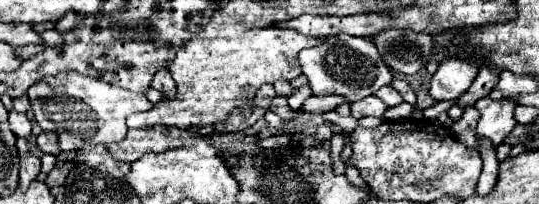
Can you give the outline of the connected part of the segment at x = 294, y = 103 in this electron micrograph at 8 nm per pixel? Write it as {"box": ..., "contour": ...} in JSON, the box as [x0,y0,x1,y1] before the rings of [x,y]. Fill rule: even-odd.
{"box":[287,85,313,110],"contour":[[[303,85],[303,87],[295,89],[295,91],[287,98],[288,105],[292,110],[299,110],[304,101],[311,95],[313,95],[311,89],[309,89],[307,85]]]}

